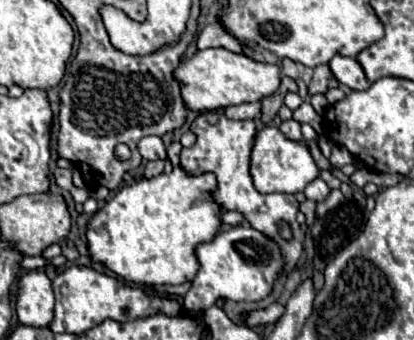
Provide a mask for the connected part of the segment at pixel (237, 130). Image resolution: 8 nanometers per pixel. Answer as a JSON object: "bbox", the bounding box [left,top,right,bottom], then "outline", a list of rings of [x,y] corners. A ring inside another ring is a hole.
{"bbox":[181,112,305,274],"outline":[[[203,112],[195,118],[191,124],[191,130],[197,134],[197,142],[193,148],[183,148],[181,150],[181,168],[189,176],[199,176],[205,172],[213,172],[217,178],[217,188],[209,192],[209,198],[219,206],[219,212],[241,212],[245,220],[251,224],[251,228],[259,230],[263,236],[275,240],[281,248],[283,254],[283,274],[289,274],[303,252],[303,240],[305,232],[301,230],[299,222],[295,220],[299,202],[295,200],[293,194],[261,194],[253,188],[251,176],[249,176],[249,154],[251,154],[251,144],[257,132],[257,126],[253,120],[229,120],[223,116],[223,112]],[[285,220],[291,224],[295,236],[291,242],[283,240],[277,234],[277,222]]]}

